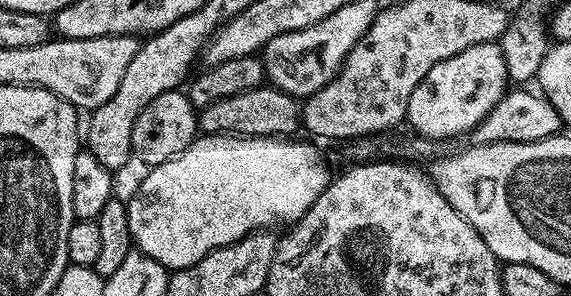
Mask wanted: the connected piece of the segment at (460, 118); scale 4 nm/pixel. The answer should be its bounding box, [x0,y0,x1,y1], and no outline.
[407,43,506,143]

